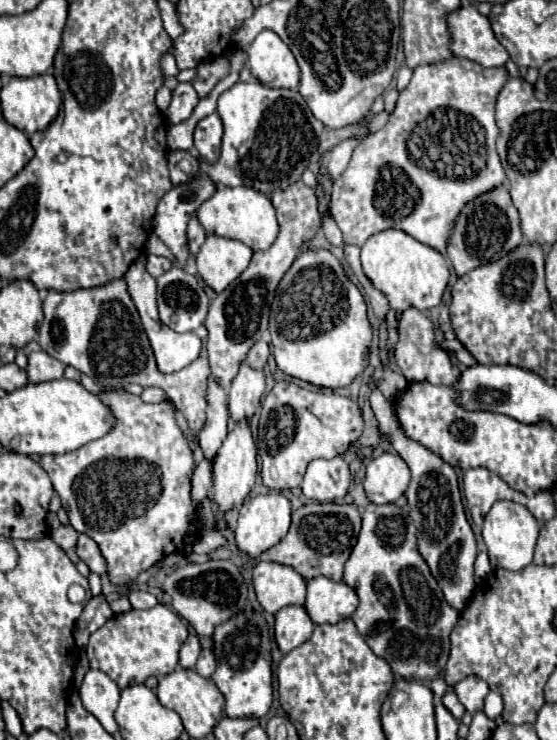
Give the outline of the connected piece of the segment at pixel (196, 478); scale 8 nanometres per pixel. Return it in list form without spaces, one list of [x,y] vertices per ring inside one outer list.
[[[203,459],[195,473],[193,473],[193,491],[191,497],[195,503],[201,503],[205,497],[209,497],[209,491],[213,487],[213,473],[211,473],[211,461]]]

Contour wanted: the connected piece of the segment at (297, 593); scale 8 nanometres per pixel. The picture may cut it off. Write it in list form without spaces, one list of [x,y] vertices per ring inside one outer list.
[[[257,563],[253,569],[253,585],[257,601],[269,613],[277,613],[287,605],[305,603],[305,579],[281,563]]]

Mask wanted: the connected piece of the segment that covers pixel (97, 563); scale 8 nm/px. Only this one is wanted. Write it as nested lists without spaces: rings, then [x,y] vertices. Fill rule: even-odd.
[[[79,535],[79,541],[77,541],[77,555],[79,559],[83,559],[91,571],[103,575],[107,573],[107,561],[103,559],[101,551],[99,551],[99,545],[87,537],[87,535]]]

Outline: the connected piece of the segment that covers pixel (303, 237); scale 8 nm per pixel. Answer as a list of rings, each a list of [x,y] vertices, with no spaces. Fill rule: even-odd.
[[[303,181],[293,183],[283,191],[271,193],[271,203],[277,211],[279,235],[275,243],[265,251],[255,251],[249,267],[223,291],[209,307],[209,315],[205,319],[205,327],[209,331],[207,351],[209,351],[209,367],[217,381],[227,389],[233,377],[239,371],[241,359],[245,359],[247,351],[261,335],[267,331],[271,301],[279,279],[289,271],[291,263],[301,253],[301,245],[311,241],[321,227],[321,213],[317,209],[315,189],[307,187]]]

